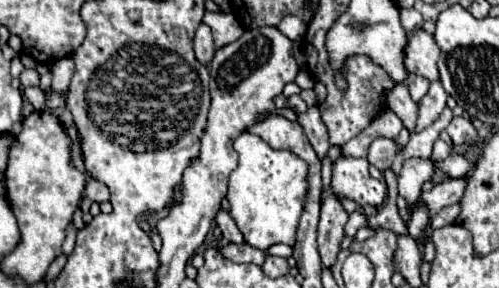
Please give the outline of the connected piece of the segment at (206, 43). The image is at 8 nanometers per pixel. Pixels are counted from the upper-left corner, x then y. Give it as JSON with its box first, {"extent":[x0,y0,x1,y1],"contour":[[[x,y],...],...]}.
{"extent":[195,24,215,64],"contour":[[[201,24],[195,32],[195,56],[201,64],[209,64],[215,56],[215,46],[213,46],[213,40],[211,40],[211,32],[209,32],[209,26],[207,24]]]}

